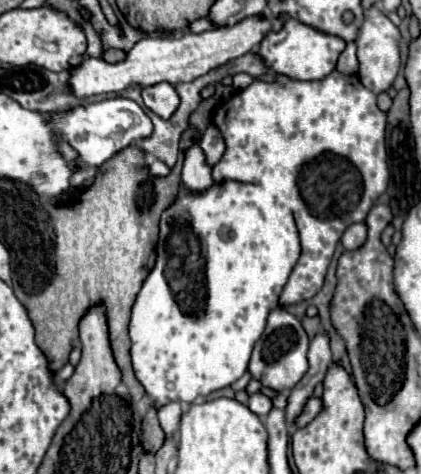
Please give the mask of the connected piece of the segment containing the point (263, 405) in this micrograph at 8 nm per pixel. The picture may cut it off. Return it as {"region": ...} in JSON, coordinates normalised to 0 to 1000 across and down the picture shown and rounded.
{"region":[[[608,827],[594,835],[594,848],[589,848],[589,861],[613,873],[613,878],[632,878],[641,865],[646,865],[646,844],[637,835],[627,835],[622,827]]]}

